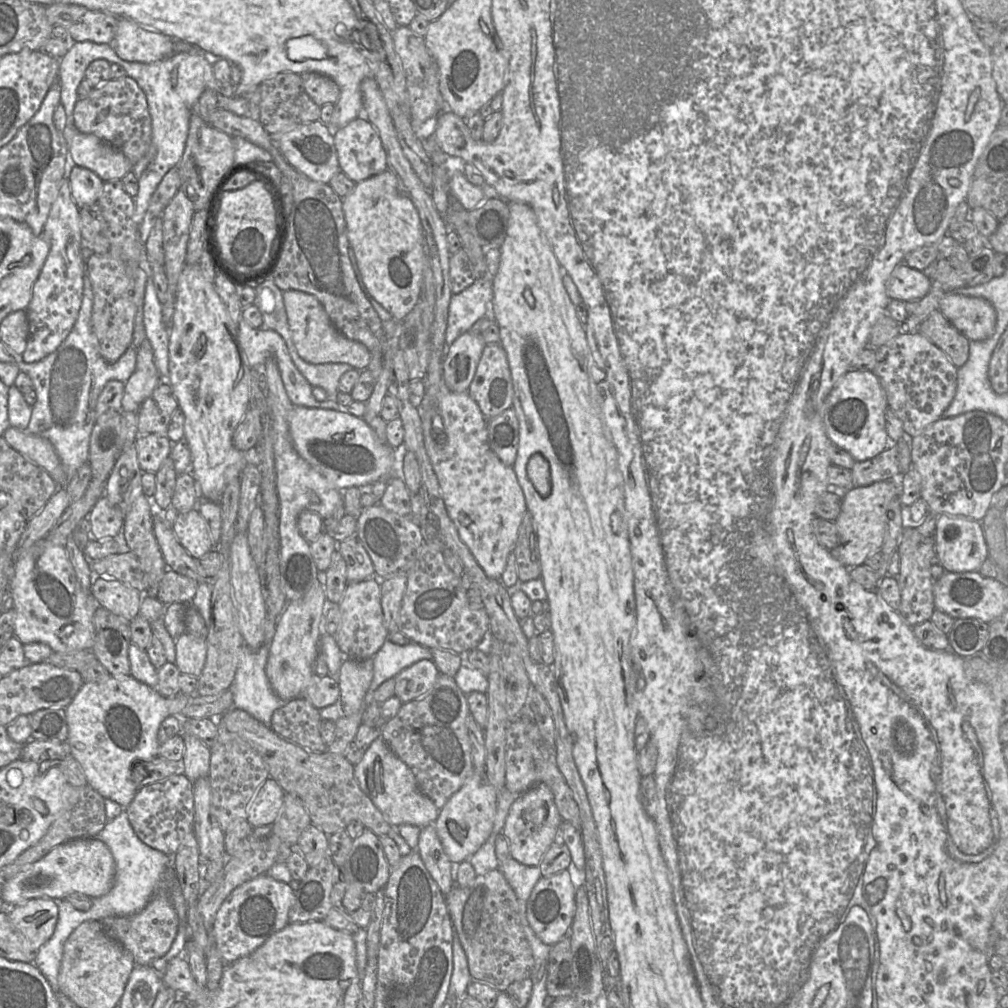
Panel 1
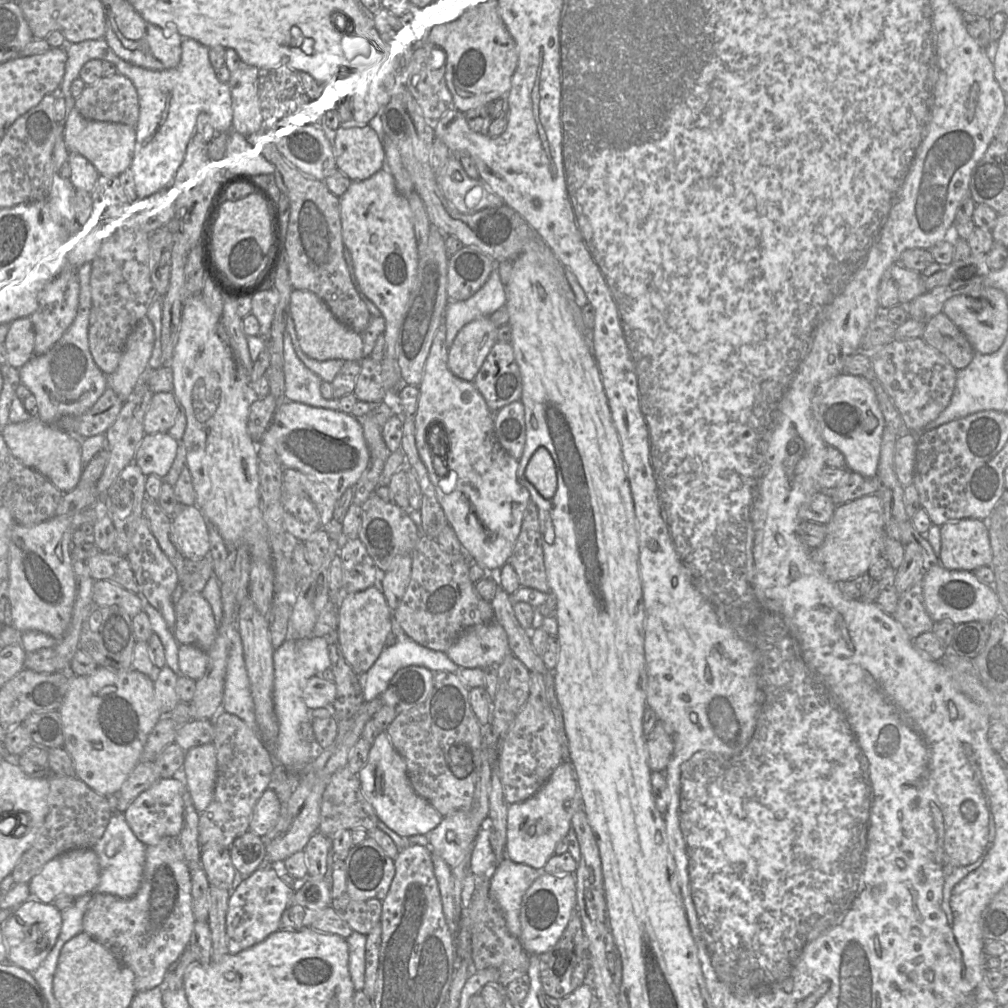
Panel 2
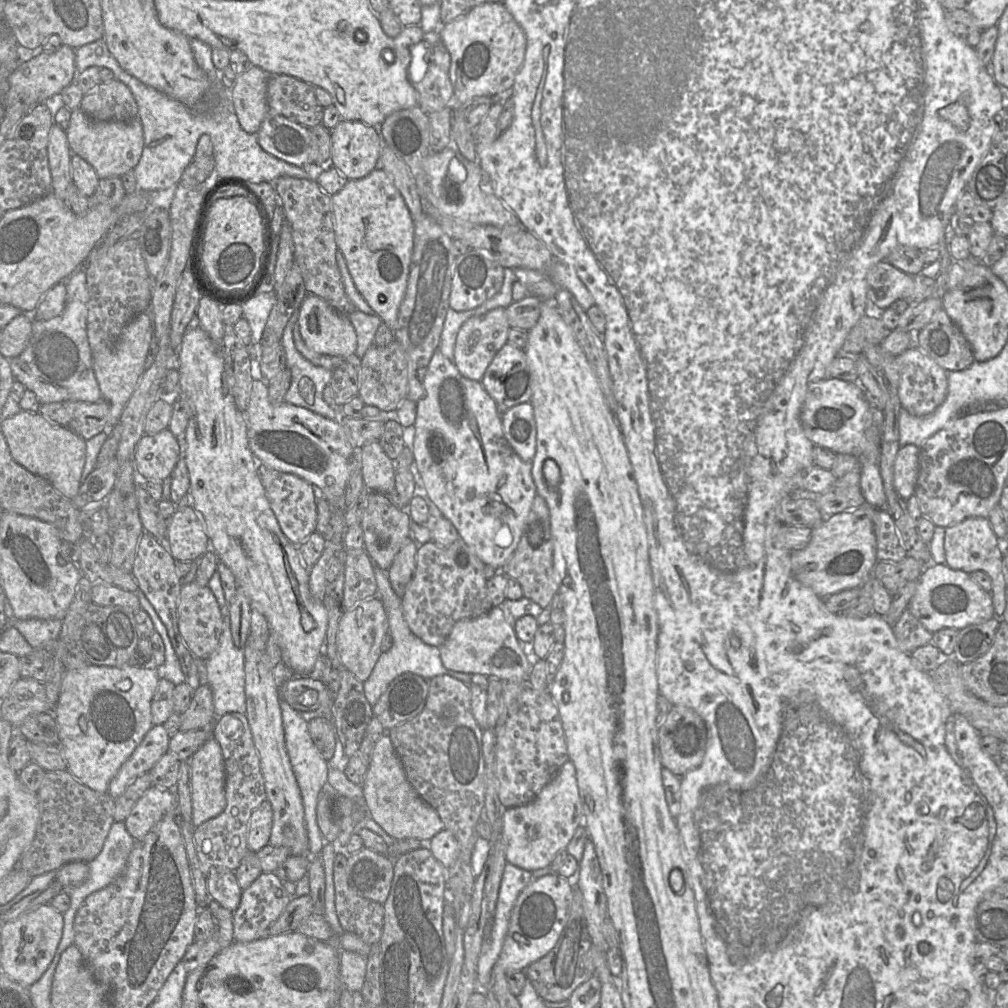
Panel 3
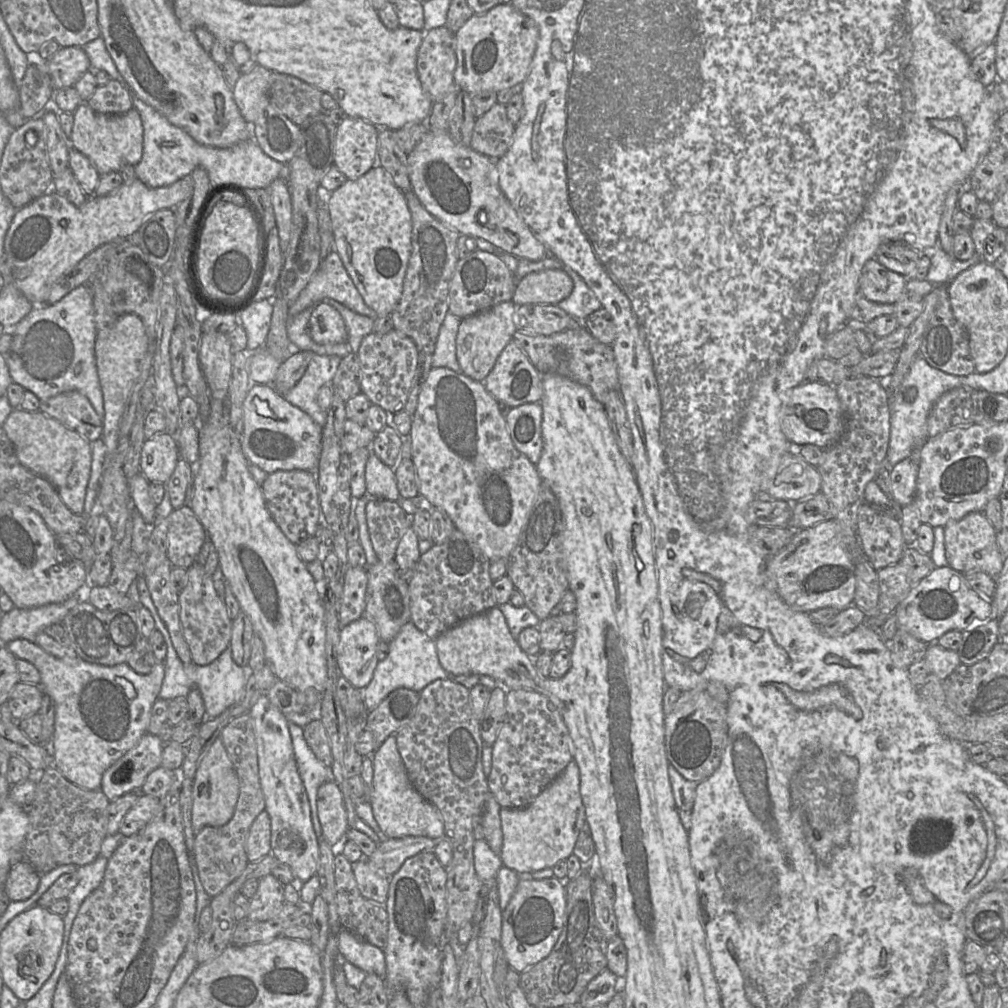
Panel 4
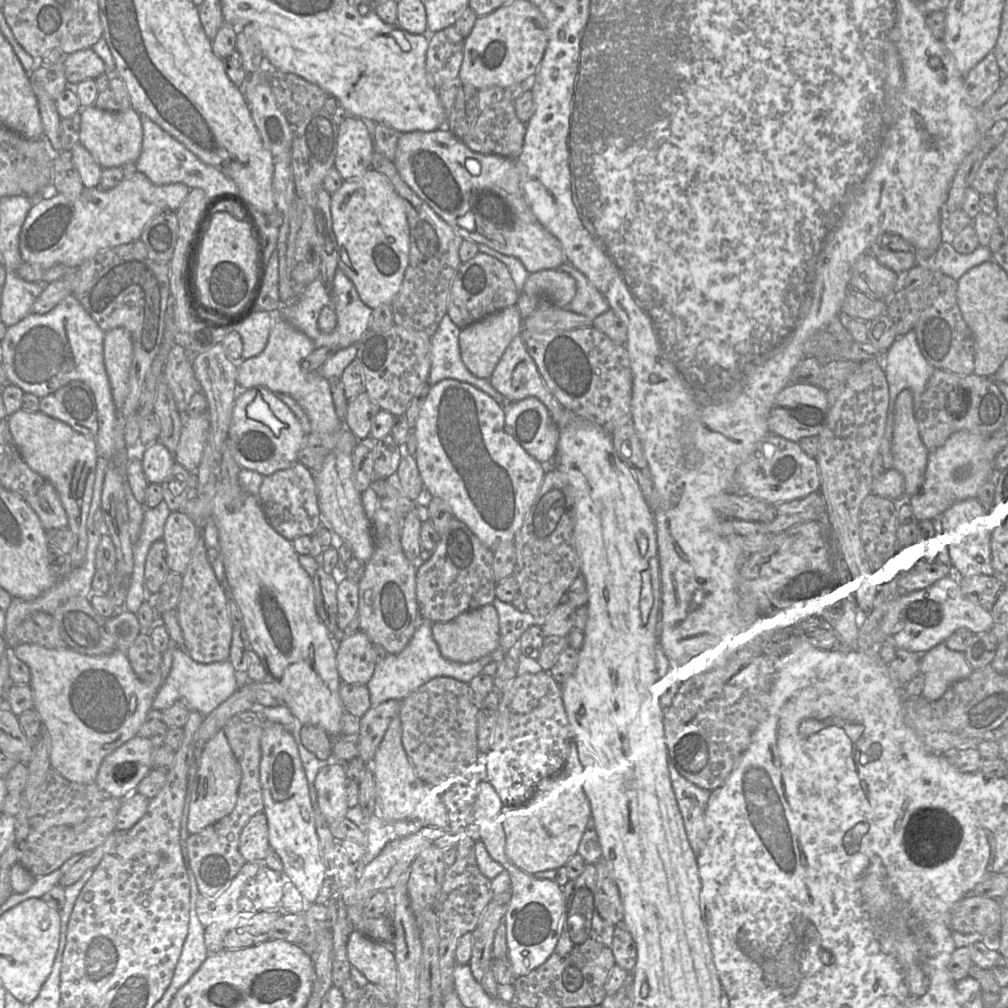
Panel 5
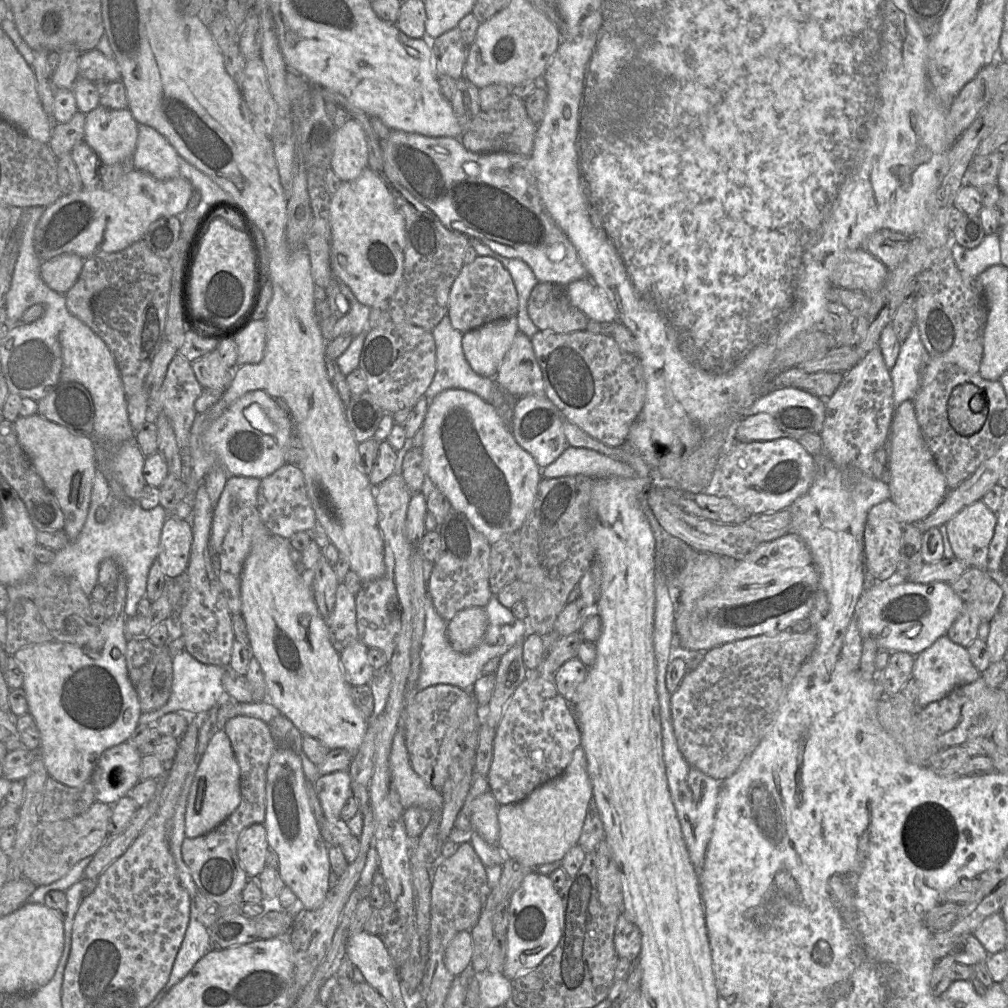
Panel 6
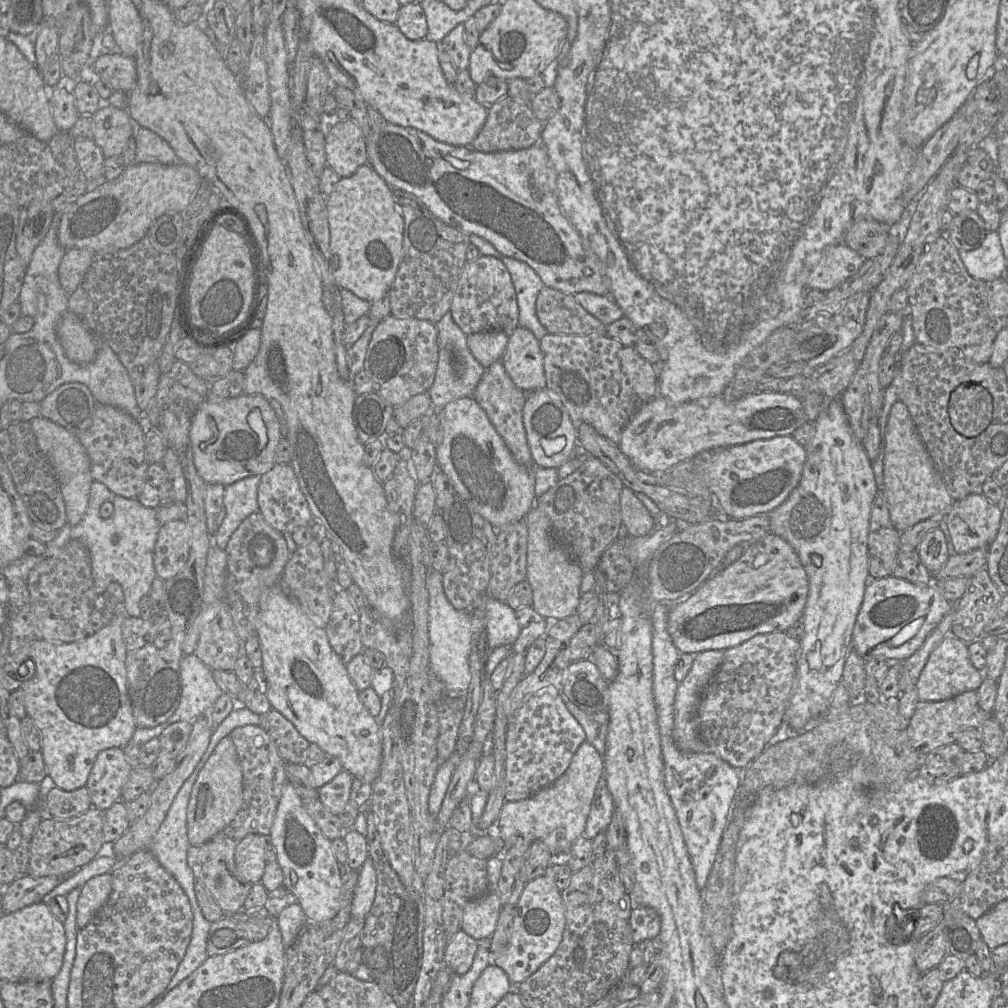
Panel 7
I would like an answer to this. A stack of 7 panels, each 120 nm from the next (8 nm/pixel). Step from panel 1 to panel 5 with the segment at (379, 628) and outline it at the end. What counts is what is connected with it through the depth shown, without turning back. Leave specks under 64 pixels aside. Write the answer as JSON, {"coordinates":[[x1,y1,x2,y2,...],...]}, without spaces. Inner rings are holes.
{"coordinates":[[358,630,336,646,338,673,341,681,354,687,368,687,377,668,375,645]]}

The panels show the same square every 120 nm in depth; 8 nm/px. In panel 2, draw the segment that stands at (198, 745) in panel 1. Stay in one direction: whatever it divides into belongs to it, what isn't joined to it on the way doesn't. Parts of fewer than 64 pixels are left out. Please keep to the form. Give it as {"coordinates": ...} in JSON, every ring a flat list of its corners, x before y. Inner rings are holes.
{"coordinates":[[212,743,193,747,185,752,181,778,196,811,201,814,213,799,217,779,216,749]]}

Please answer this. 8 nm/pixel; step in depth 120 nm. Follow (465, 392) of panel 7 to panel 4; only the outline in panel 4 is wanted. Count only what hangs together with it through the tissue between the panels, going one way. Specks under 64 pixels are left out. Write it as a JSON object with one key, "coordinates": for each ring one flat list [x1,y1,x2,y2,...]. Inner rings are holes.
{"coordinates":[[449,311,446,313,432,356,432,367,445,367,462,373,456,357,456,337,461,320]]}

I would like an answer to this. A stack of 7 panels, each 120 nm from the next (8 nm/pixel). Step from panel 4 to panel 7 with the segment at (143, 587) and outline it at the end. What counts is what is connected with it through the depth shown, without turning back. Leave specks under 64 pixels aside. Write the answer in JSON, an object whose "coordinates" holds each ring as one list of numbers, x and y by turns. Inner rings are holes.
{"coordinates":[[195,654,184,655,180,660,182,693,175,712,166,720,194,722,207,715,223,691,213,677,213,671]]}

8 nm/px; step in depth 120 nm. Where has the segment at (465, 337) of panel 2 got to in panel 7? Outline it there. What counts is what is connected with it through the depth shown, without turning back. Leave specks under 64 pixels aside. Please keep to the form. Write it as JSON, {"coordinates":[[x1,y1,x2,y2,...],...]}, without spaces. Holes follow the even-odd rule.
{"coordinates":[[489,330,467,335,467,345,474,358,487,368,500,360,506,350,509,335,500,330]]}

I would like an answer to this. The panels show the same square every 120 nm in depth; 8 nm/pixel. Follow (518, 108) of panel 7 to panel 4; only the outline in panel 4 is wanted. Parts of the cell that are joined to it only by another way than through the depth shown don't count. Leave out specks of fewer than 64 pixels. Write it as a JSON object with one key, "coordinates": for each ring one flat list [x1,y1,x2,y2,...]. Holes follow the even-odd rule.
{"coordinates":[[495,103,476,118,470,147,491,159,499,159,510,149,515,125,507,117,506,105]]}

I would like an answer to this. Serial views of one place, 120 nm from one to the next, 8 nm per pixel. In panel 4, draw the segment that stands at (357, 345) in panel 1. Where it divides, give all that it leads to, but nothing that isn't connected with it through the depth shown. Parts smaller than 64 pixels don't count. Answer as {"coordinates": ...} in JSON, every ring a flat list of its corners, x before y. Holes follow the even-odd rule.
{"coordinates":[[319,303,311,313,308,332,320,345,347,342,348,334,340,313,331,305]]}

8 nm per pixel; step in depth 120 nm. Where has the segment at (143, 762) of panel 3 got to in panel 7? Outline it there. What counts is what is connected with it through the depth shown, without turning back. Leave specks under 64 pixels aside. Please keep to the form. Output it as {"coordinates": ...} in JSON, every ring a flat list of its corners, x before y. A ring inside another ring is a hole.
{"coordinates":[[108,748,100,751,86,783,92,806,106,811,113,803,121,800,122,787,132,769,133,762,128,760,123,748]]}

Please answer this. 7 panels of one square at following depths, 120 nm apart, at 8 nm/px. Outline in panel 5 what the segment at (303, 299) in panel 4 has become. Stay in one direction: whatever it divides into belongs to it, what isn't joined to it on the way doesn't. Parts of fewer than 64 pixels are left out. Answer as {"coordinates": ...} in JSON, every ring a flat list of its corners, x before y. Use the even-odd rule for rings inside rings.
{"coordinates":[[339,267,335,271,330,287,330,296,333,311,337,317,337,325,326,336,333,336,335,333,343,335,343,333,354,331,363,331,365,334,370,330,373,309,361,301,355,286]]}

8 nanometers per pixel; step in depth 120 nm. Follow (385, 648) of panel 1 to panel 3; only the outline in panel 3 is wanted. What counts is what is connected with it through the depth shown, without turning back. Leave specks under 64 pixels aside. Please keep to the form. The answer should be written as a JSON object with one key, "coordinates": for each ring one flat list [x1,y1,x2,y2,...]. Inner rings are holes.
{"coordinates":[[374,564,374,575,378,588,377,596,384,605,389,623,389,634,392,636,393,644,389,651,380,654,371,675,363,683,364,694,370,705,374,706,388,685,403,673,413,673,427,681,436,676,449,675,465,684,471,685,472,674,446,669,440,657,440,647,430,646,412,633,403,617,401,598,393,591,387,576,387,571,380,569]]}

